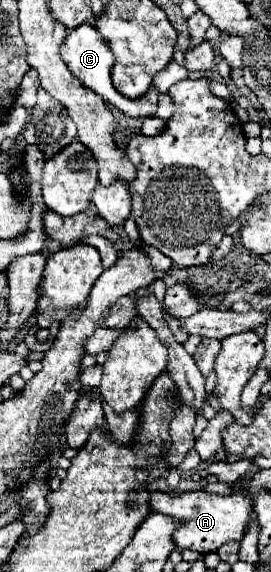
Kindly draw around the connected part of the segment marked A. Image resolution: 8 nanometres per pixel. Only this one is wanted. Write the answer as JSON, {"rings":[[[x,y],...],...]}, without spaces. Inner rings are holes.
{"rings":[[[205,491],[193,493],[151,493],[151,511],[159,511],[181,521],[175,531],[175,543],[181,549],[193,549],[201,555],[217,551],[227,541],[241,543],[253,513],[253,501],[245,495],[211,495]]]}

